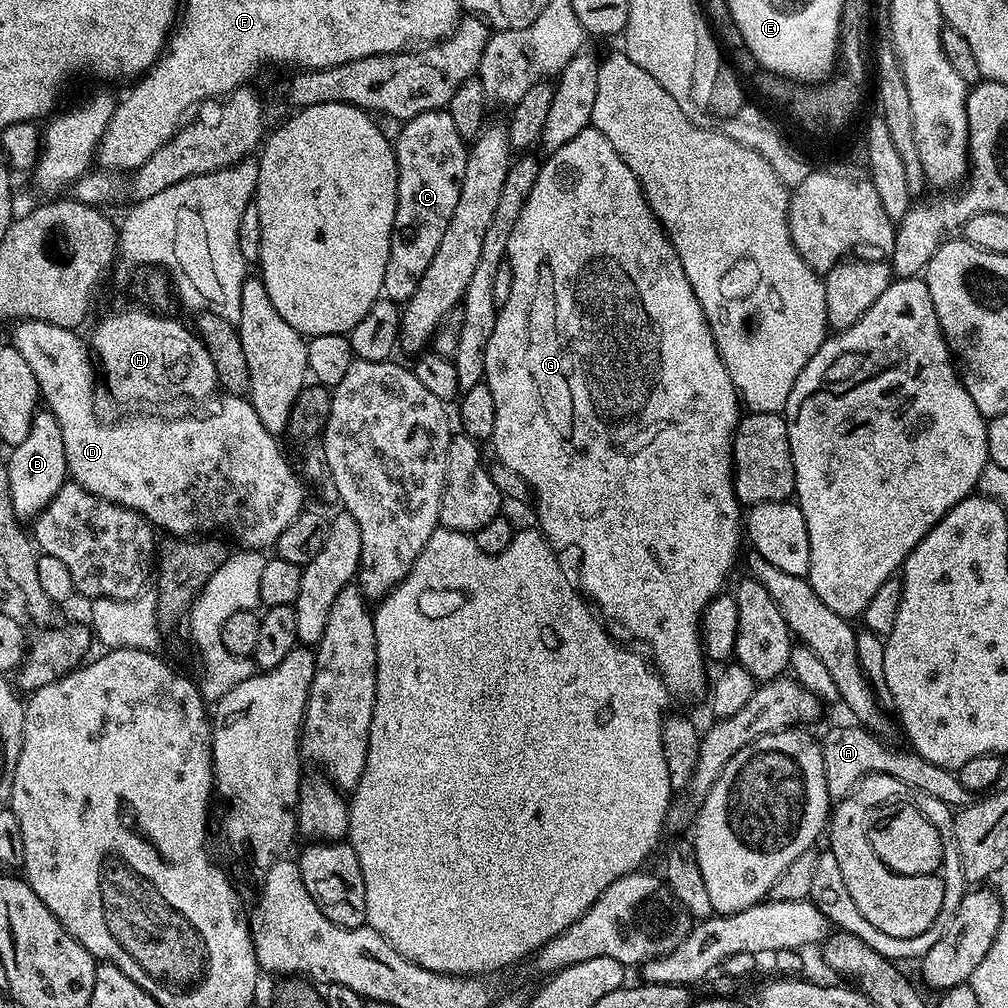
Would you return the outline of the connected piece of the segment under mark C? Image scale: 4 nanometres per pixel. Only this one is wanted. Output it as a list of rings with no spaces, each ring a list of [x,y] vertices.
[[[447,110],[418,114],[418,118],[403,121],[399,128],[400,133],[394,136],[398,170],[396,213],[390,258],[383,274],[383,295],[389,300],[406,302],[418,290],[418,282],[450,224],[462,188],[462,174],[466,174],[468,148]]]

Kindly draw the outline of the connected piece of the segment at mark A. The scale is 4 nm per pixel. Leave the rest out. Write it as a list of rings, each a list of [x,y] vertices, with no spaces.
[[[860,724],[854,726],[834,726],[825,736],[821,737],[821,748],[823,750],[824,769],[826,770],[826,782],[828,786],[828,795],[832,798],[841,798],[848,796],[858,787],[858,781],[869,775],[869,773],[886,773],[898,778],[905,787],[921,788],[926,790],[926,794],[934,794],[934,798],[946,802],[949,808],[959,810],[969,803],[970,793],[966,786],[962,786],[959,777],[951,769],[936,767],[933,763],[926,762],[920,755],[911,749],[900,750],[884,744],[878,740],[875,733],[872,733],[867,727]]]

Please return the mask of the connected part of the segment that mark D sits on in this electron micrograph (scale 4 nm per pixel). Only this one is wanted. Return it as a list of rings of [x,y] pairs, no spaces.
[[[17,320],[11,325],[10,331],[12,331],[11,347],[16,348],[18,354],[22,354],[22,358],[26,358],[30,370],[34,370],[34,378],[38,378],[41,401],[46,405],[47,411],[52,412],[54,418],[58,418],[58,426],[62,426],[62,446],[66,450],[66,466],[71,483],[90,490],[90,494],[94,494],[98,498],[106,498],[111,504],[121,504],[142,514],[152,523],[153,528],[157,530],[165,528],[169,537],[192,538],[197,534],[223,534],[225,537],[233,536],[241,549],[271,549],[282,532],[298,518],[301,512],[305,511],[305,481],[297,469],[296,472],[292,469],[291,462],[284,457],[283,450],[276,445],[277,437],[272,436],[270,430],[266,430],[266,426],[262,426],[258,414],[254,414],[251,400],[242,396],[221,395],[220,405],[217,406],[216,412],[202,417],[201,420],[196,416],[184,416],[181,420],[163,420],[160,416],[128,416],[125,420],[118,421],[117,424],[103,424],[96,417],[96,376],[98,380],[98,372],[94,367],[94,356],[85,337],[83,340],[79,336],[81,334],[79,331],[37,320]]]

